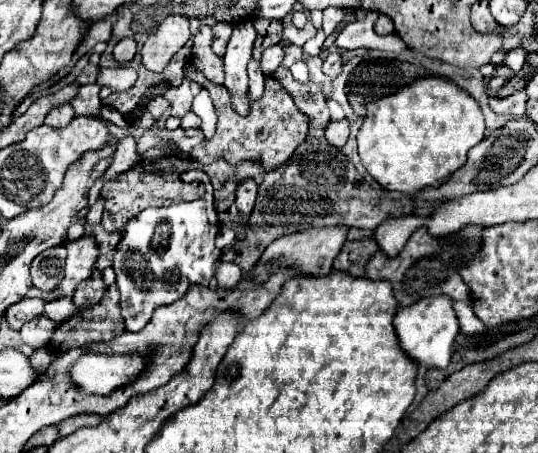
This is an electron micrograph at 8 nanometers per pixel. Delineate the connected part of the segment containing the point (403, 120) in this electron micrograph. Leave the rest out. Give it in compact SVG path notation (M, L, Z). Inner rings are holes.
M443 77L417 79L413 85L399 89L395 95L383 97L367 105L367 117L357 133L359 157L369 175L387 191L399 191L415 199L425 187L441 187L467 161L467 151L485 135L485 121L477 101Z

